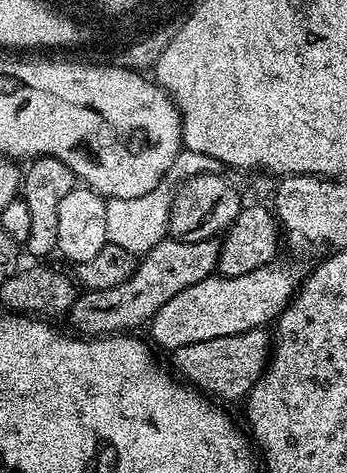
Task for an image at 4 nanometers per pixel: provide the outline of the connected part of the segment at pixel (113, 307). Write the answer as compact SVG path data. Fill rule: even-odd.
M162 239L139 259L138 268L132 278L128 278L128 282L120 282L120 286L112 286L112 290L83 291L68 313L69 327L83 338L93 338L107 334L126 334L138 330L141 324L142 327L149 325L156 310L160 310L160 306L164 306L164 302L168 302L173 295L217 273L218 245L217 239L200 242Z

